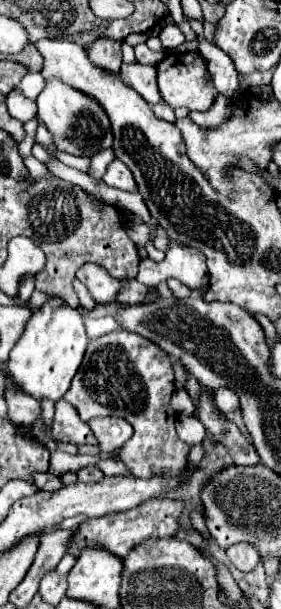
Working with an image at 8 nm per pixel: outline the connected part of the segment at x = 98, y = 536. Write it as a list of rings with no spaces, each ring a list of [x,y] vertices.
[[[152,500],[148,504],[142,504],[140,508],[132,508],[128,512],[116,512],[116,514],[108,514],[102,518],[90,518],[84,524],[80,524],[80,528],[74,532],[72,544],[70,544],[70,554],[78,556],[80,548],[84,548],[86,544],[92,546],[102,546],[108,548],[110,552],[114,552],[120,558],[126,558],[126,554],[136,548],[138,544],[142,544],[142,540],[152,540],[152,538],[170,538],[176,536],[176,532],[180,530],[178,522],[180,516],[184,512],[184,502],[182,500]]]

